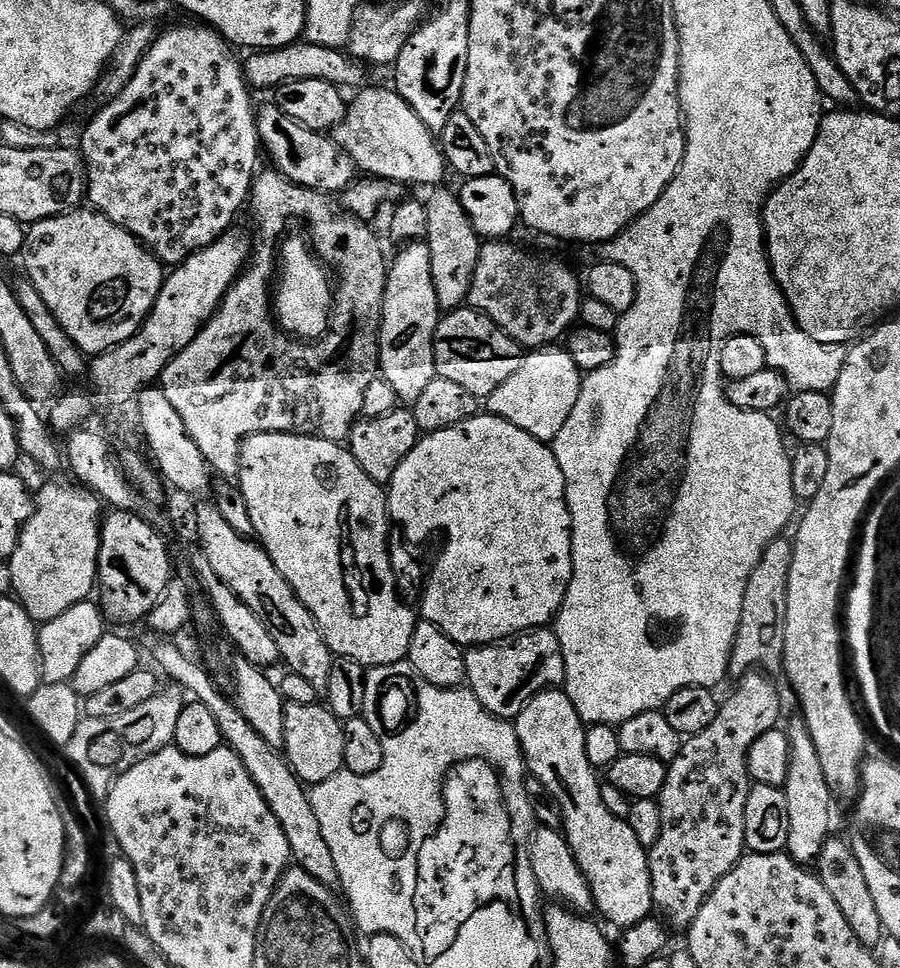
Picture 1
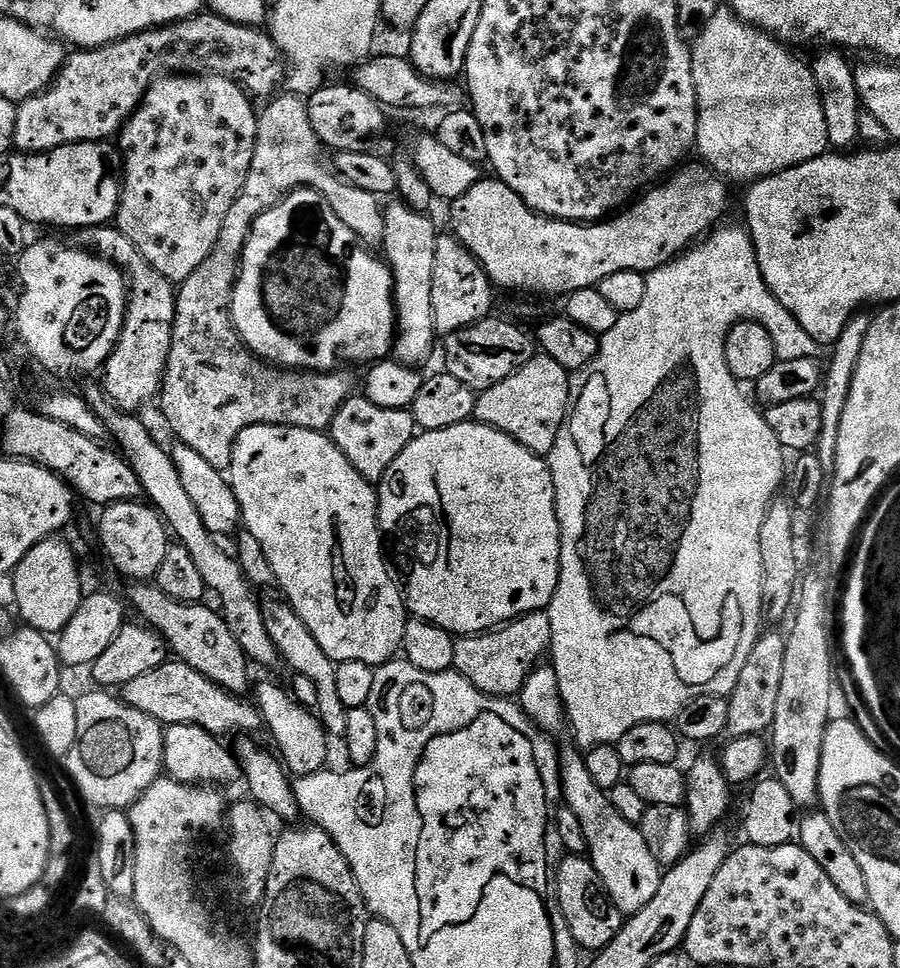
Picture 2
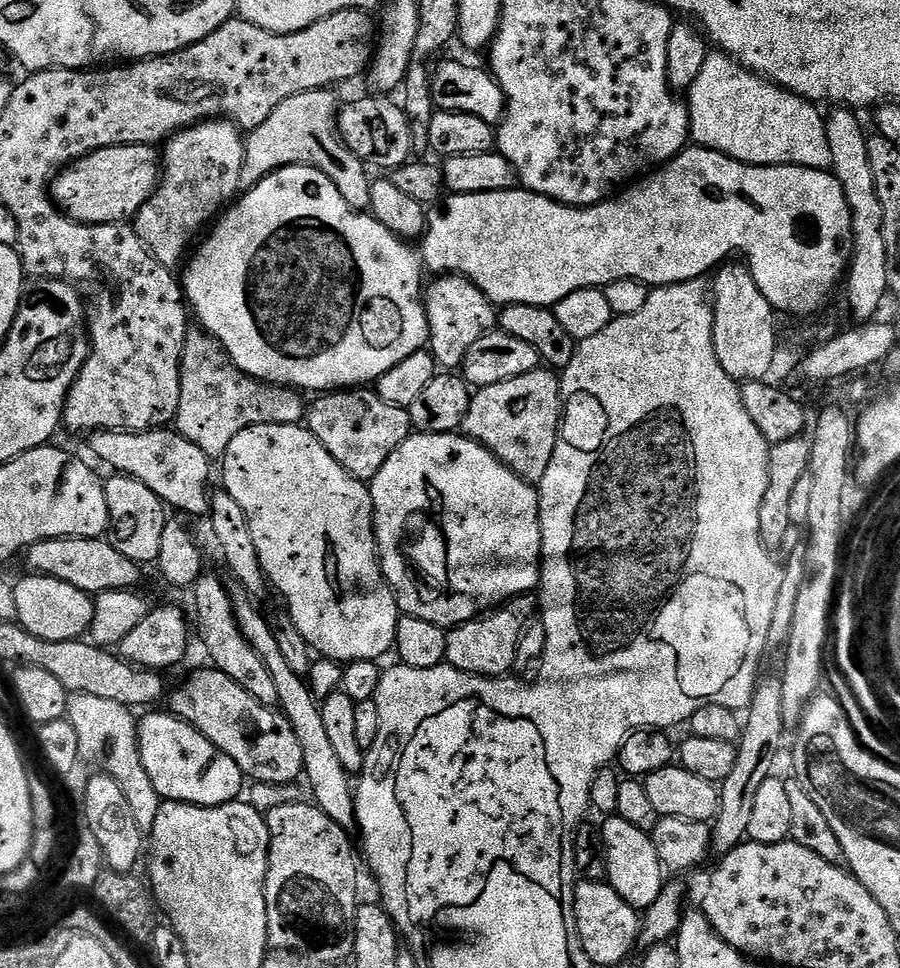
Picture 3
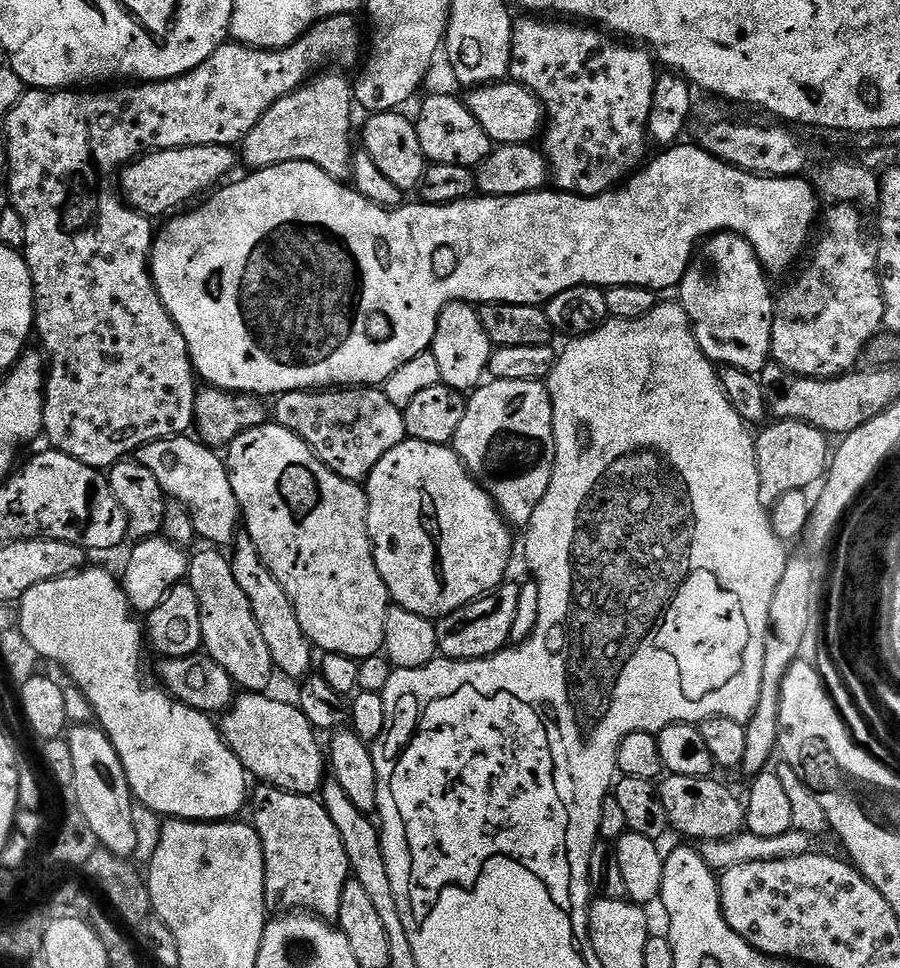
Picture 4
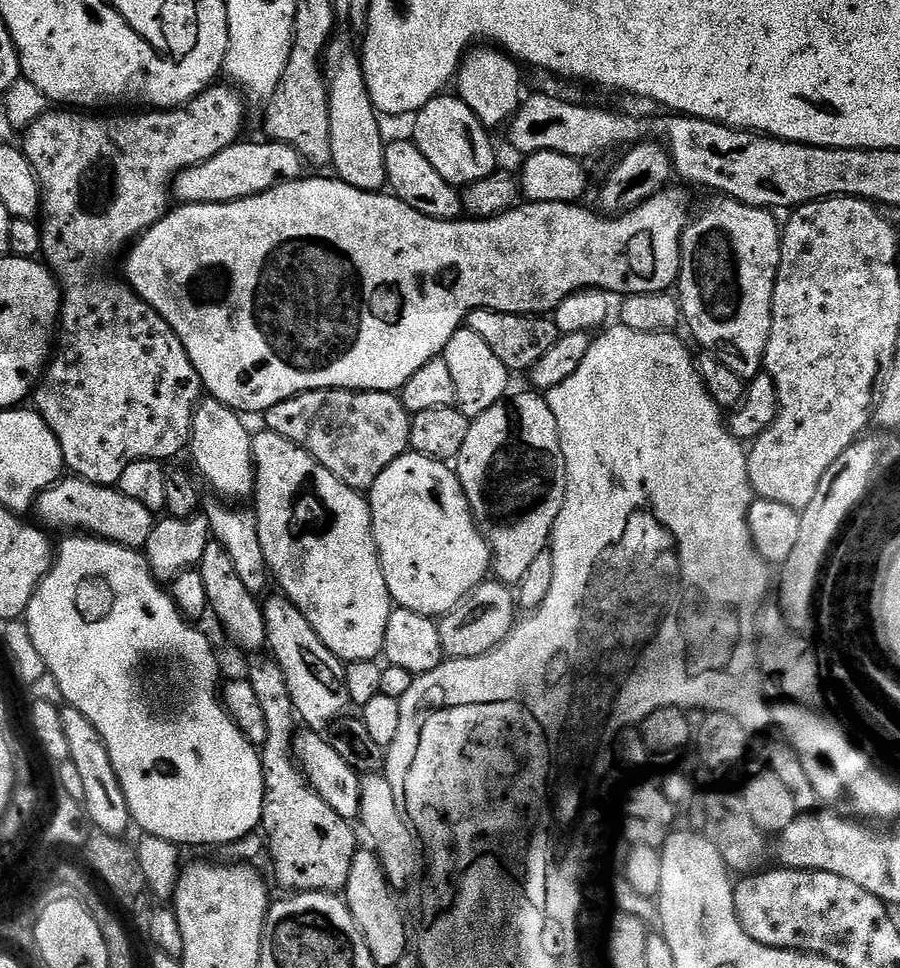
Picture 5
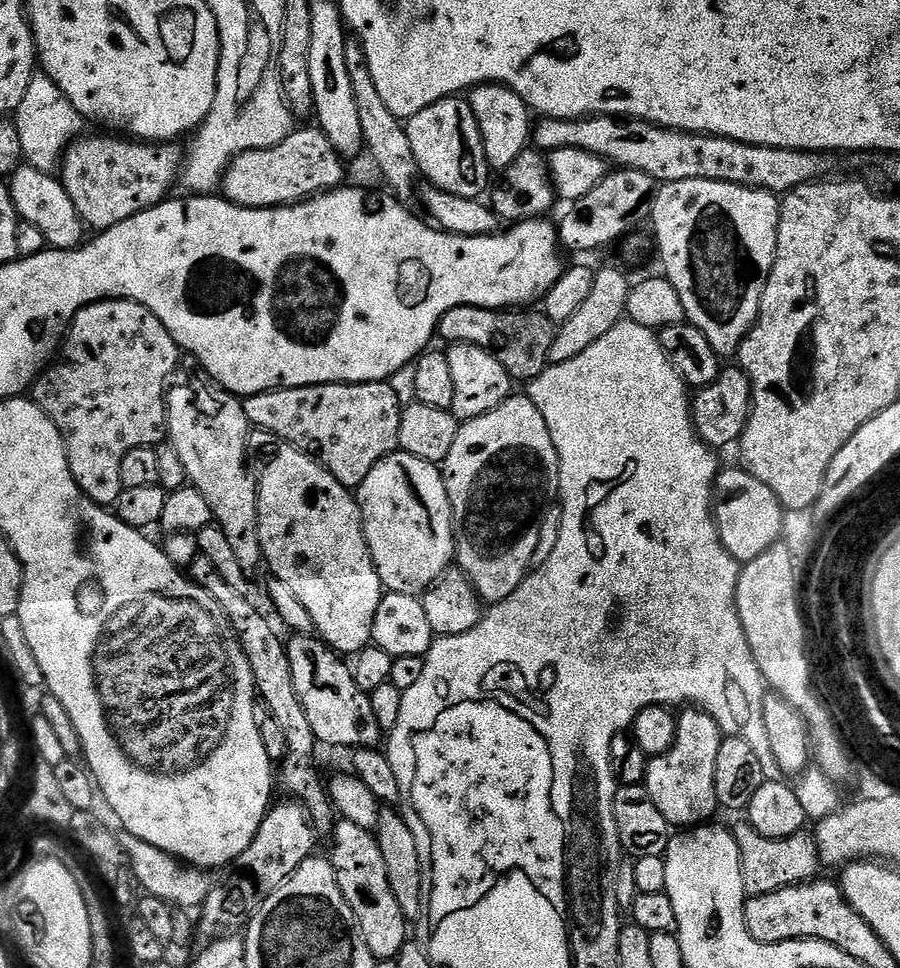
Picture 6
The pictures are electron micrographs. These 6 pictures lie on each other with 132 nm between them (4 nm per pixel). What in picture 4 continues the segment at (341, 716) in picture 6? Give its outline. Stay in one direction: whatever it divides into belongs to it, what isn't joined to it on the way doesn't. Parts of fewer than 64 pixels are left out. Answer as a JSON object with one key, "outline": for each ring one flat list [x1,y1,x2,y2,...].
{"outline":[[247,534,237,535,232,550,230,559,234,579,238,581,238,587,245,592,246,598,250,598,250,610,254,610,254,622,258,622,258,630,262,630,266,646,270,646,270,654,277,669,281,673,284,671,288,676,307,677,314,668,314,656,312,660,314,646,308,641,308,635,302,630,302,626,298,626,298,614,294,614,294,606,286,590,278,586,278,578,274,578,274,574,270,574,267,566,260,561,258,550]]}

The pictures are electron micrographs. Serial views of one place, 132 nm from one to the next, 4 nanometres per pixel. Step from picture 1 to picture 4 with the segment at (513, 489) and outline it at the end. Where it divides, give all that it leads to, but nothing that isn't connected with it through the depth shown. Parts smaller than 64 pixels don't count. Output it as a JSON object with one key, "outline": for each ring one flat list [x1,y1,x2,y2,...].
{"outline":[[405,438,374,466,366,481,366,491,372,553,389,597,399,607,436,622,505,583,504,575,512,560,513,529,492,496,468,473,449,445]]}

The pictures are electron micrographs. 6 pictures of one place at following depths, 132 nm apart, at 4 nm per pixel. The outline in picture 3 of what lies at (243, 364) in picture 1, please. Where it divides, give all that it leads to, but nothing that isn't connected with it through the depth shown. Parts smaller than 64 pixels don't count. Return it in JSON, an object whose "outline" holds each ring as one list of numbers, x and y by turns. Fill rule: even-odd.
{"outline":[[321,90,294,94,294,98,286,98,286,102,282,102,282,106,278,106,278,110,274,110,274,114,262,122,262,126,247,133,244,140,241,189,252,188,279,168,305,164,322,170,322,174,326,174,326,178,338,186,338,194,346,198,351,208,370,209,372,180,368,176,369,169,363,160,358,159,344,145,338,131,338,103,336,104,334,93,332,90],[203,330,188,333,180,363,180,381,182,398,178,398,175,431,194,442,194,446,198,446,198,450,210,458,224,457,234,437,250,426,300,424,306,416,306,400,303,400,305,397,297,389,261,382,247,376,238,370,222,345]]}

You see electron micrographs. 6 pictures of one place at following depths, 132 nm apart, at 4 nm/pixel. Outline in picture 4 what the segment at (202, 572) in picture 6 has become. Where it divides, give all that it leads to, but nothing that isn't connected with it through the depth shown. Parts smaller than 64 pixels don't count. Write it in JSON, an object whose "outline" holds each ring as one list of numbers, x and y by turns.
{"outline":[[271,786,257,789,250,796,250,823,262,842,265,905,269,909,299,910,329,922,339,921,342,890,348,885,350,869,338,826,330,822,330,814,326,814,316,796,281,792]]}

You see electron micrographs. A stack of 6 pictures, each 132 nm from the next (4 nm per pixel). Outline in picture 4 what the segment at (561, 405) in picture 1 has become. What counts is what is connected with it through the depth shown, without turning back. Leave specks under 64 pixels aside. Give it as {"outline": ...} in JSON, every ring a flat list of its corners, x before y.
{"outline":[[489,379,467,397,467,402,466,415,462,417,451,447,468,473,492,496,492,501,509,525,531,525,534,510,538,510,538,502,542,502,542,498,546,498,550,490,550,478,556,465,552,395,539,380,506,382]]}

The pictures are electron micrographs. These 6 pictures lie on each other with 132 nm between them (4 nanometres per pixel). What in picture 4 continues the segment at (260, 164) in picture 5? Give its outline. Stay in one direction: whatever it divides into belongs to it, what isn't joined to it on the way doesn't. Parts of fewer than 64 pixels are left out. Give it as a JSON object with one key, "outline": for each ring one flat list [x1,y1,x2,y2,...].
{"outline":[[227,144,162,148,159,152,150,152,132,161,127,168,121,171,118,177,118,187,124,199,128,201,128,205,141,212,142,215,149,218,164,215,167,217,183,209,185,207,183,204,187,200,200,195,203,197,211,193,221,182,227,181,231,177,228,175,231,174,236,160,238,164,237,153,235,156,232,152,235,151]]}

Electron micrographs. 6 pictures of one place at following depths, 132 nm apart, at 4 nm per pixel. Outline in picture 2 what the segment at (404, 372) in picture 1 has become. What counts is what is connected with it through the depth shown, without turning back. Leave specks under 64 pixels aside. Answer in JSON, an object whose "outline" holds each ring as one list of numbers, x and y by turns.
{"outline":[[395,202,384,208,384,243,382,256,392,270,392,295,396,297,398,339,394,358,400,364,419,369,438,348,434,326,434,250,438,229,431,215,414,210,408,204]]}

